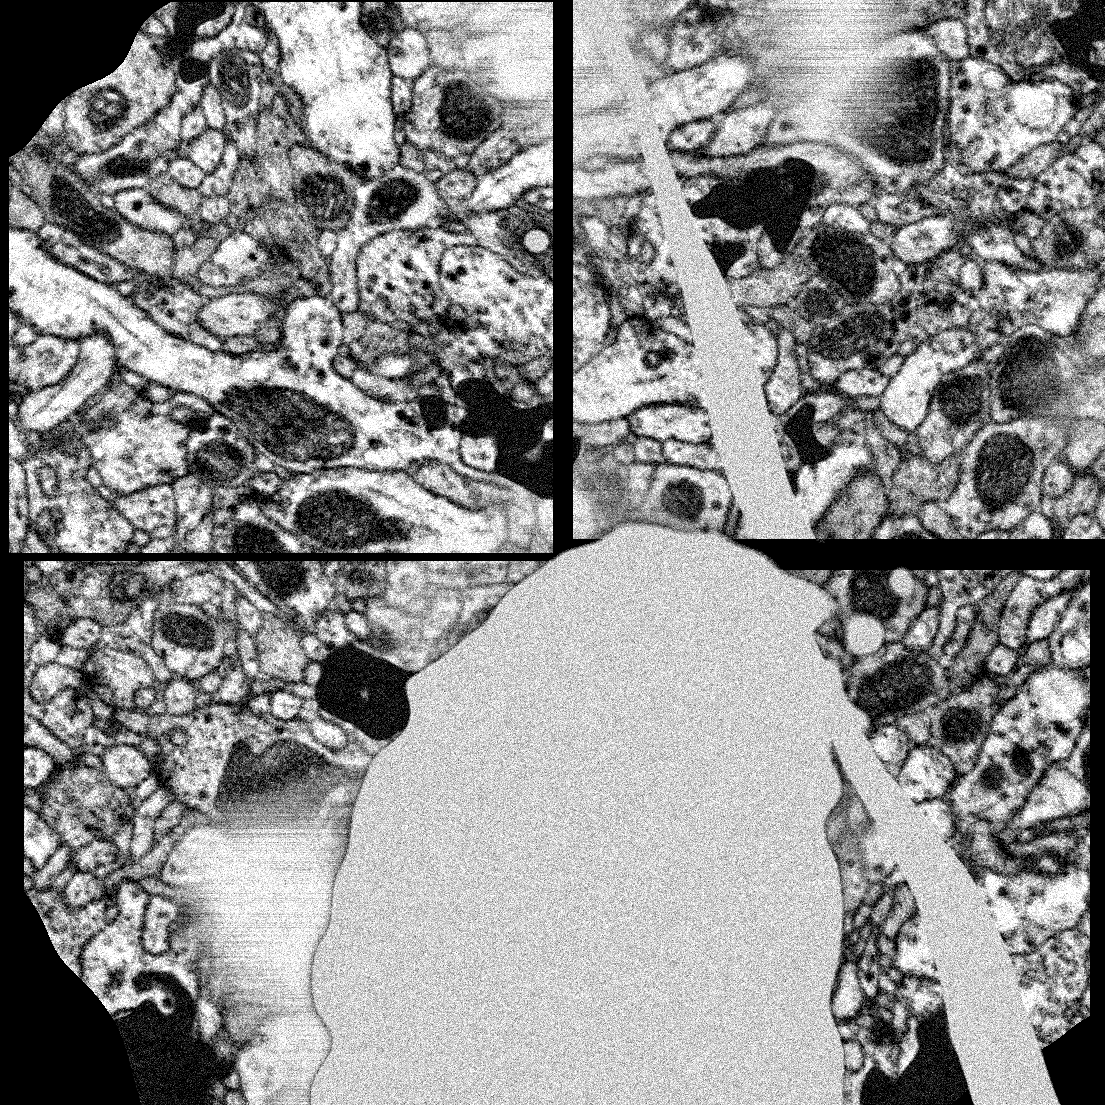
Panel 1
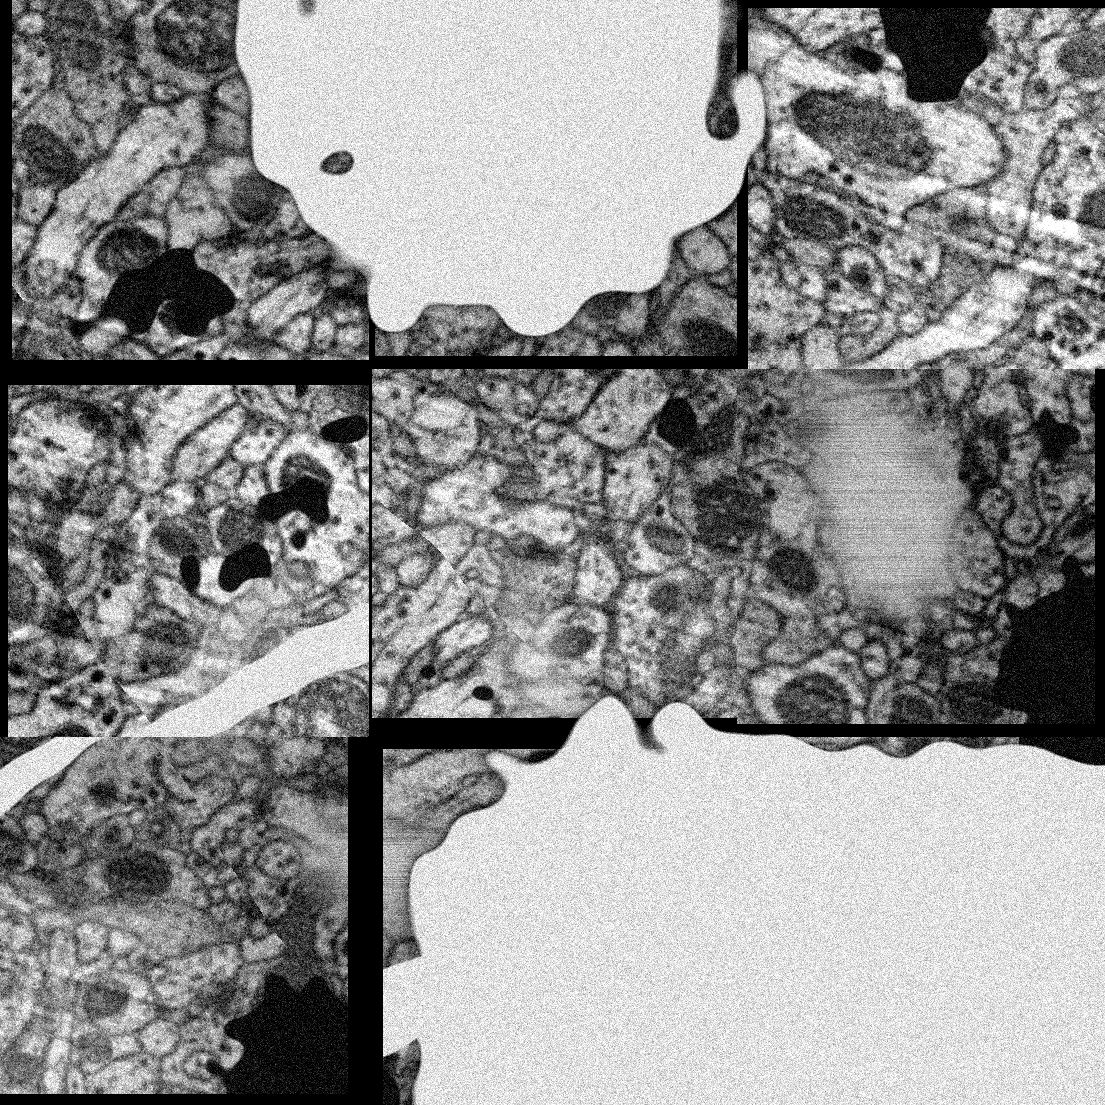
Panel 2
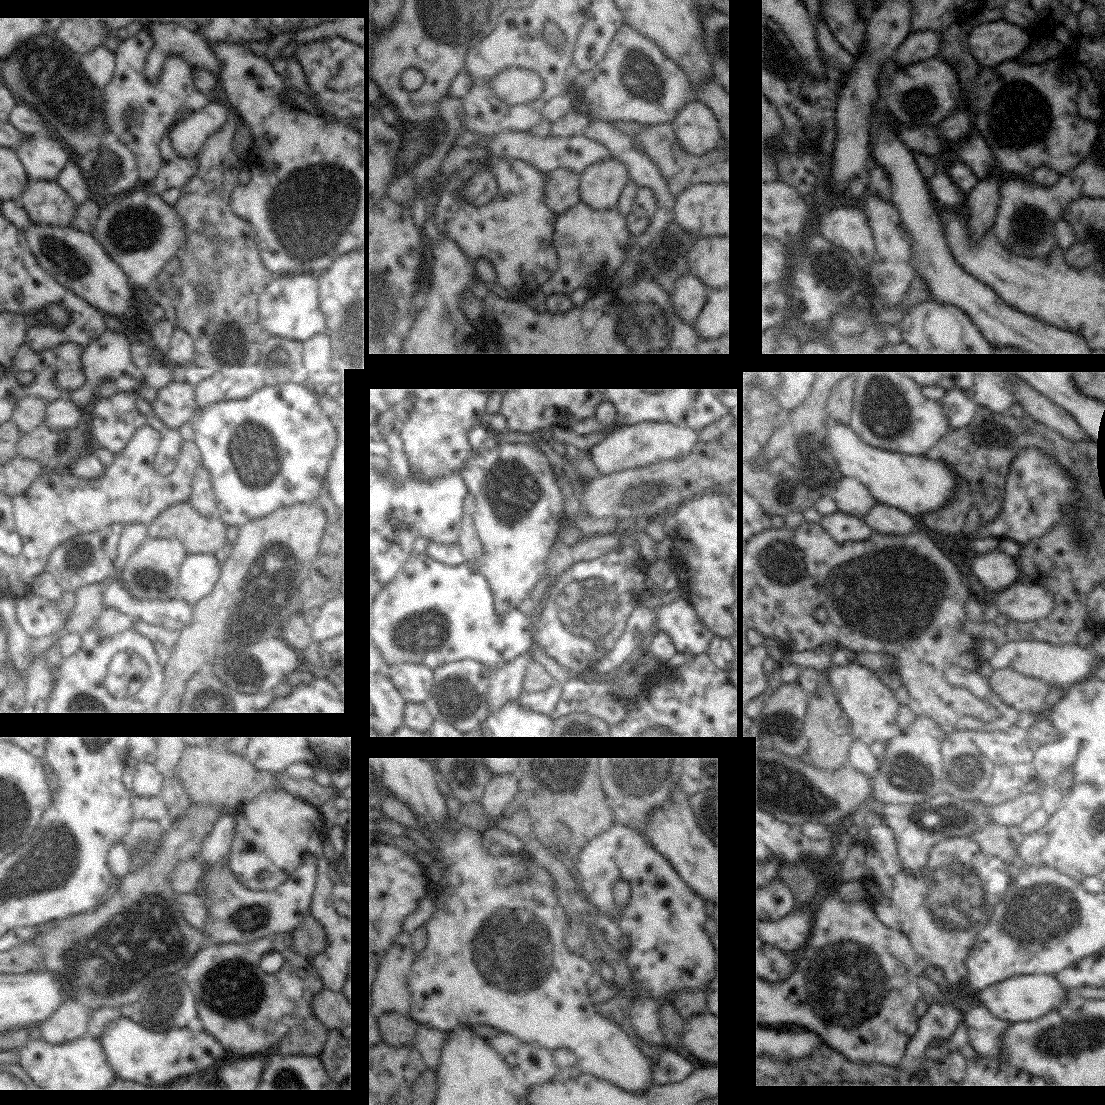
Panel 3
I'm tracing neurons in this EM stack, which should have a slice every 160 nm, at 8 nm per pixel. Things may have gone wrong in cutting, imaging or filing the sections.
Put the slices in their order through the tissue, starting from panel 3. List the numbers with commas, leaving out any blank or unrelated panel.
3, 2, 1

